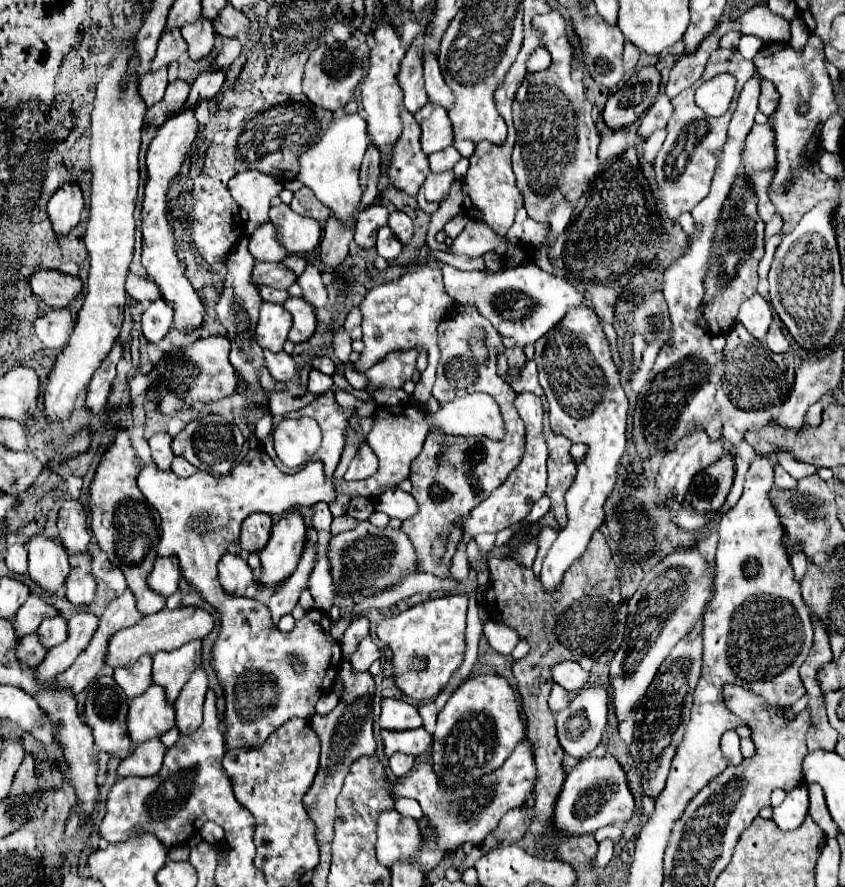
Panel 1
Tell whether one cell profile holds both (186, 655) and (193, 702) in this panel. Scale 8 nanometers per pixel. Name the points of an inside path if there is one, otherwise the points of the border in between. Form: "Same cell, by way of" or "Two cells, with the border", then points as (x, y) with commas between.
Two cells, with the border (174, 705), (183, 686), (185, 686), (189, 678), (194, 674), (194, 671), (201, 665)

